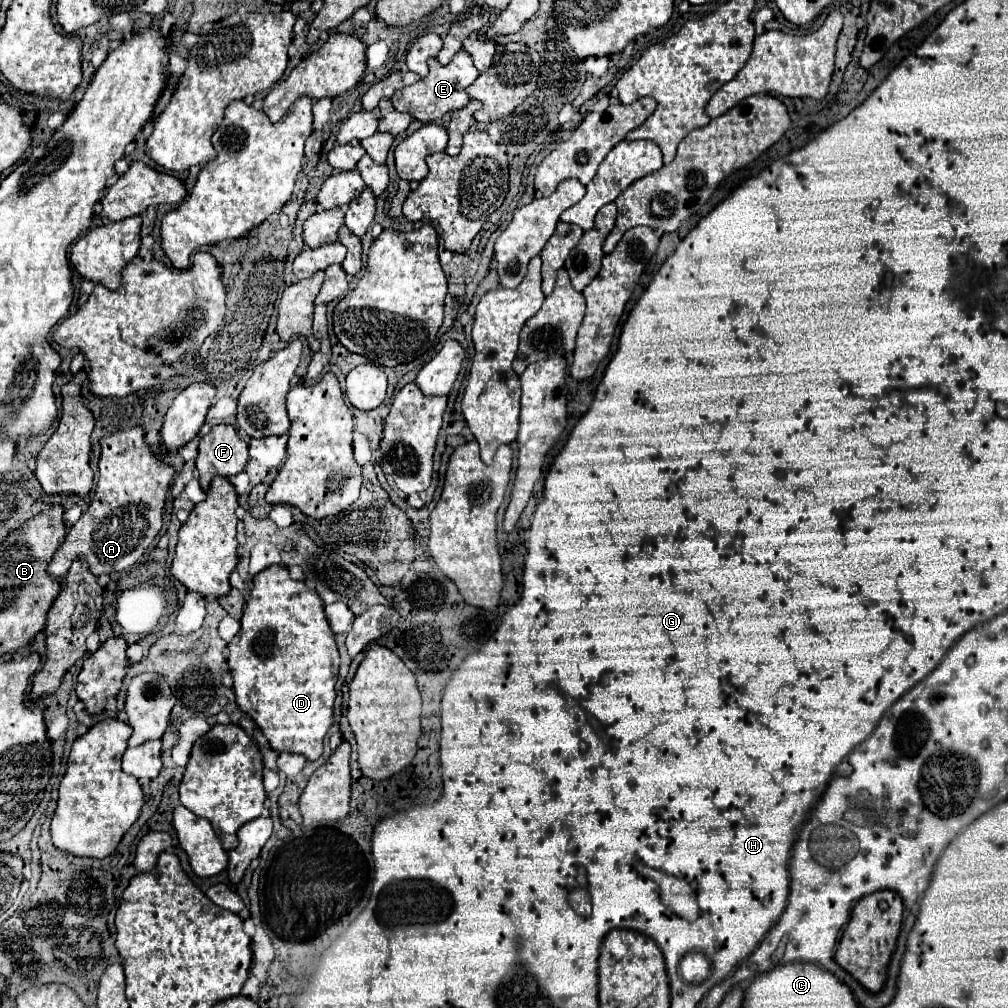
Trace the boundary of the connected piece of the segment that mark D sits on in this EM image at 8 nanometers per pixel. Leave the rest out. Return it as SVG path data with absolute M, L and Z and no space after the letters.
M273 564L265 568L253 578L253 588L241 618L241 630L227 648L227 664L233 676L237 704L263 730L271 748L275 752L295 752L307 760L317 760L323 754L323 738L333 722L335 682L339 674L339 652L321 598L311 592L305 582L291 580L285 566Z

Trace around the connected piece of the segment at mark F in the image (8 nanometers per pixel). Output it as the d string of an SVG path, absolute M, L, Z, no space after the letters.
M217 424L199 440L197 472L203 490L209 490L213 476L231 476L245 468L249 460L247 442L229 424Z

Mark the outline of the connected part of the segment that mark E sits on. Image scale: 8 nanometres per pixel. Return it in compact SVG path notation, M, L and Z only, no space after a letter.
M459 50L447 66L441 66L437 58L431 58L429 60L429 74L425 78L421 78L419 82L395 92L395 96L391 98L391 104L399 112L407 112L419 122L435 122L435 120L443 118L447 112L455 112L459 108L465 108L471 102L465 88L471 86L473 80L477 80L477 76L479 76L479 72L473 66L473 58L465 50Z

